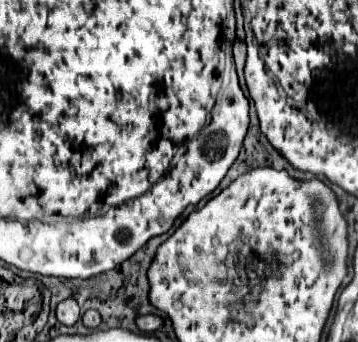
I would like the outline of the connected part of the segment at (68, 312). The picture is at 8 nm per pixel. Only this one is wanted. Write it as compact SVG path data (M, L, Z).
M73 298L63 300L63 302L57 306L57 320L59 320L61 324L65 324L65 326L73 326L79 318L81 318L81 314L79 314L79 306L77 306L77 302L75 302Z

